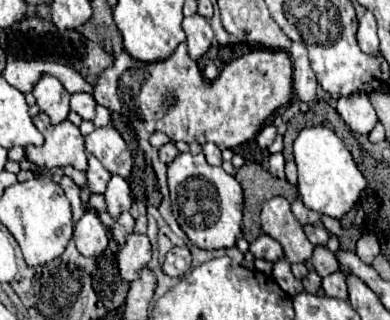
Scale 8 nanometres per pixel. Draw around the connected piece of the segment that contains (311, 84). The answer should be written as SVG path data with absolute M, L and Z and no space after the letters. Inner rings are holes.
M294 42L292 48L288 50L288 54L290 54L292 66L294 66L294 92L298 94L298 98L302 102L314 104L316 92L318 92L318 82L314 76L314 70L310 68L306 46L300 42Z

